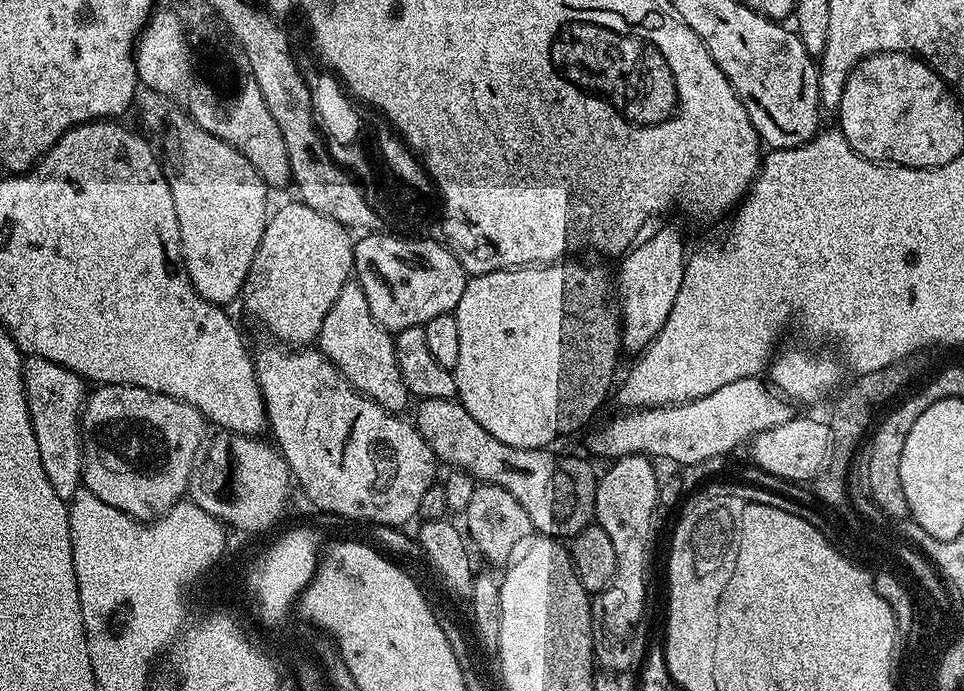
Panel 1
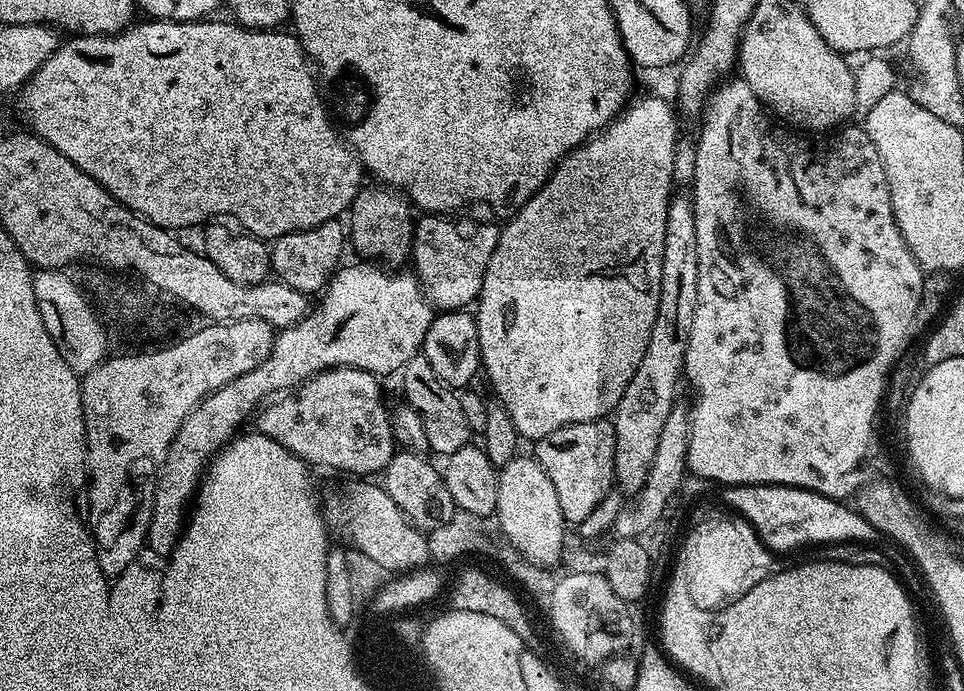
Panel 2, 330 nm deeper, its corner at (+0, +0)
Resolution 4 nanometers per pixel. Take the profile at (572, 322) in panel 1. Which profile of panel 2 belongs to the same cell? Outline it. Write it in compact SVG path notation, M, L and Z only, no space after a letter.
M644 96L644 97L642 97L642 98L641 98L641 100L636 100L636 101L635 101L635 100L636 100L636 99L633 99L633 100L632 100L632 101L631 101L631 103L629 103L629 104L628 104L628 105L627 105L627 107L625 107L625 109L624 109L624 111L623 111L623 113L622 113L622 114L621 114L621 115L619 115L619 116L617 116L617 117L616 117L616 119L615 119L615 120L612 120L612 121L611 121L611 122L609 122L609 124L607 124L607 125L606 125L606 127L604 127L604 128L601 128L601 129L600 129L600 131L599 131L599 132L597 132L597 133L596 133L596 135L595 135L595 136L589 136L589 137L588 137L588 139L587 139L587 140L585 140L585 141L584 141L584 143L583 143L583 144L581 144L581 145L580 145L580 147L578 147L578 148L575 148L575 150L573 150L573 151L572 151L572 152L569 152L569 153L568 153L568 155L567 155L567 156L565 156L565 157L564 157L564 159L563 159L563 160L561 160L561 161L560 161L560 163L559 163L559 164L557 164L557 166L556 166L556 168L555 168L555 169L554 169L554 171L553 171L553 172L552 172L552 177L551 177L551 178L550 178L550 179L549 179L549 180L548 180L548 181L547 181L547 182L546 182L546 183L545 183L545 184L543 184L543 186L541 186L541 188L539 188L539 189L538 189L538 190L537 190L537 191L536 191L536 193L535 193L535 194L534 194L534 195L533 195L533 196L532 196L532 197L531 197L531 198L530 198L530 199L528 199L528 201L526 201L526 203L525 203L525 204L524 204L524 205L523 205L523 206L522 206L522 207L520 207L520 208L517 208L517 209L516 209L516 211L515 211L515 212L513 212L513 213L511 213L511 216L510 216L510 219L509 219L509 220L512 220L512 221L510 221L510 222L509 222L509 224L508 224L508 225L506 225L506 226L505 226L505 225L503 225L503 227L501 227L501 228L500 228L500 237L499 237L499 238L498 238L498 246L494 246L494 254L490 254L490 266L486 266L486 274L485 274L485 275L484 275L484 277L483 277L483 278L482 278L482 290L481 290L481 291L480 291L480 294L479 294L479 297L478 297L478 299L477 299L477 300L476 300L476 301L475 301L475 304L474 304L474 315L475 315L475 317L476 317L476 325L477 325L477 326L478 326L478 346L479 346L479 347L480 347L480 362L481 362L481 365L482 365L482 372L483 372L483 375L485 375L485 374L486 374L486 375L488 375L488 384L489 384L489 386L490 386L490 387L492 387L492 392L493 392L493 394L494 394L494 395L496 395L496 396L493 396L493 397L495 397L495 399L496 399L496 400L497 400L497 401L498 401L498 403L499 403L499 404L501 404L501 406L502 406L502 407L503 407L503 408L504 408L504 409L505 409L505 410L506 410L506 414L510 414L510 422L514 422L514 426L515 426L515 427L516 427L516 432L517 432L517 433L518 433L518 435L520 435L520 436L521 436L521 437L522 437L522 438L523 438L523 439L524 439L524 440L525 440L525 441L528 441L528 440L529 440L529 442L535 442L535 441L538 441L538 440L541 440L541 439L542 439L542 438L546 438L546 434L550 434L550 433L551 433L551 432L553 432L553 431L554 431L554 430L558 430L558 429L559 429L559 428L561 428L561 427L562 427L562 426L566 426L566 425L567 425L567 424L577 424L577 423L578 423L578 422L590 422L590 421L591 421L591 420L603 420L603 419L605 419L605 418L608 418L608 417L611 417L611 416L612 416L612 415L613 415L613 413L615 413L615 410L616 410L616 407L617 407L617 406L618 406L618 402L619 402L619 401L620 401L620 399L621 399L621 398L622 398L622 394L626 394L626 386L630 386L630 378L634 378L634 370L638 370L638 362L642 362L642 354L646 354L646 342L650 342L650 330L654 330L654 318L658 318L658 298L659 298L659 297L660 297L660 279L661 279L661 278L662 278L662 246L663 246L663 245L664 245L664 243L665 243L665 242L666 242L666 210L667 210L667 209L668 209L668 201L669 201L669 200L671 200L671 199L672 199L672 197L673 197L673 195L674 195L674 189L672 189L672 171L674 171L674 170L675 170L675 168L676 168L676 116L677 116L677 113L676 113L676 112L675 112L675 111L674 111L674 108L673 108L673 112L674 112L674 113L672 113L672 108L671 108L671 106L670 106L670 105L668 105L668 104L667 104L667 102L666 102L666 101L664 101L664 100L663 100L663 98L662 98L662 97L660 97L660 96Z

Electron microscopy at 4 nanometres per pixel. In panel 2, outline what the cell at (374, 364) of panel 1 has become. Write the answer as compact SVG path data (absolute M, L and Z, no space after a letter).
M361 187L352 199L350 217L350 244L356 247L357 257L368 262L379 262L384 266L404 266L412 255L412 230L414 208L401 193L387 187Z

